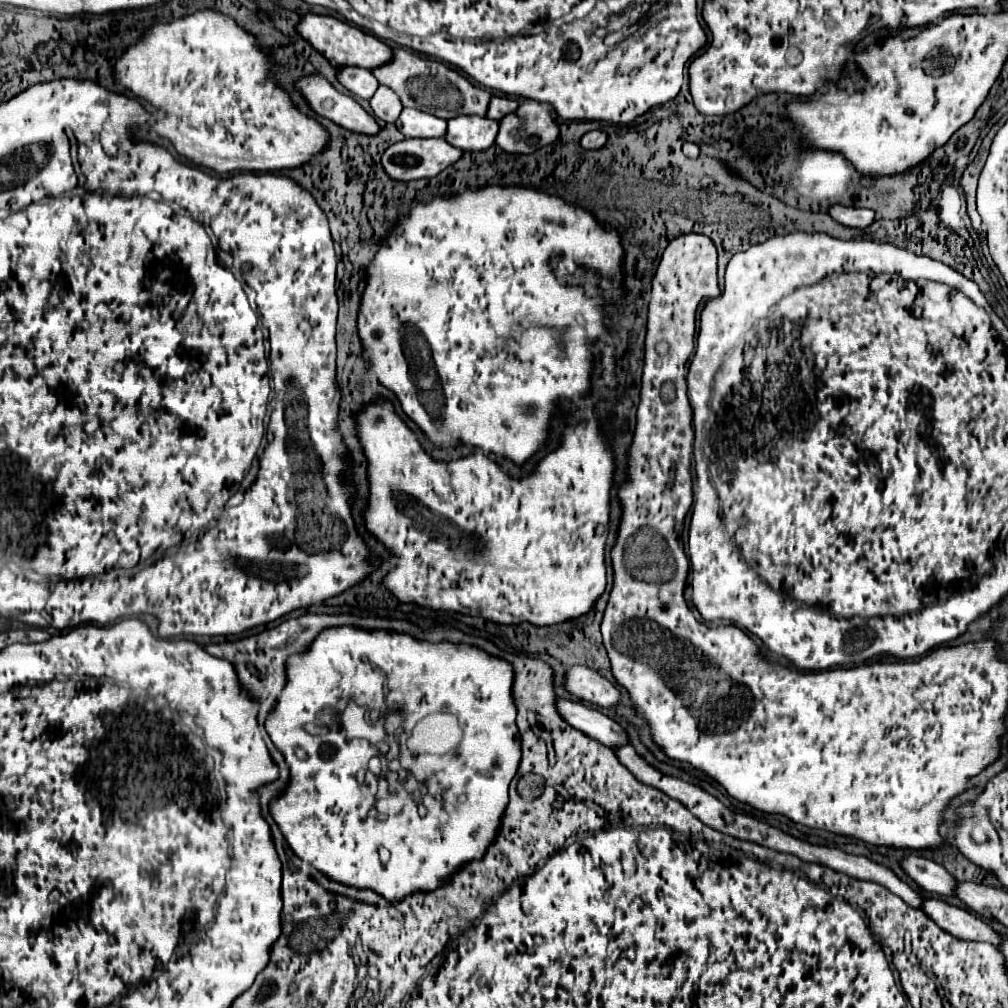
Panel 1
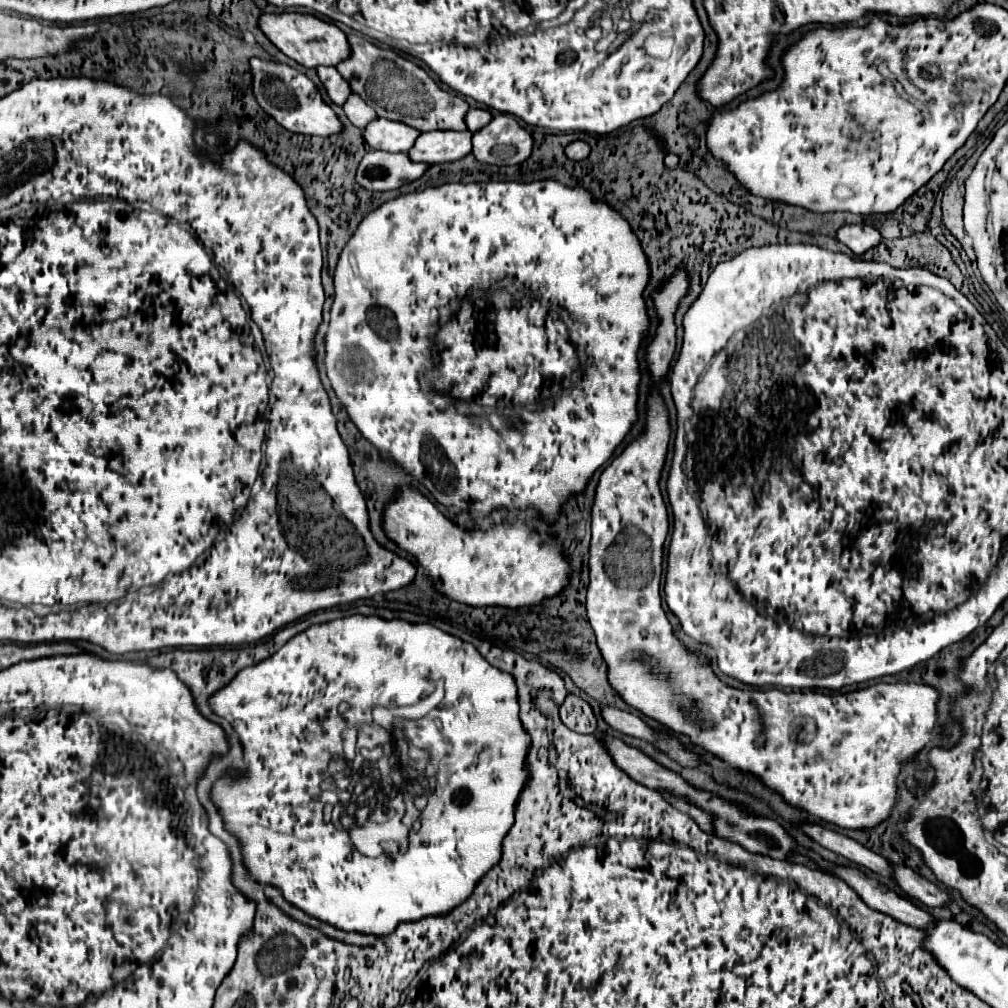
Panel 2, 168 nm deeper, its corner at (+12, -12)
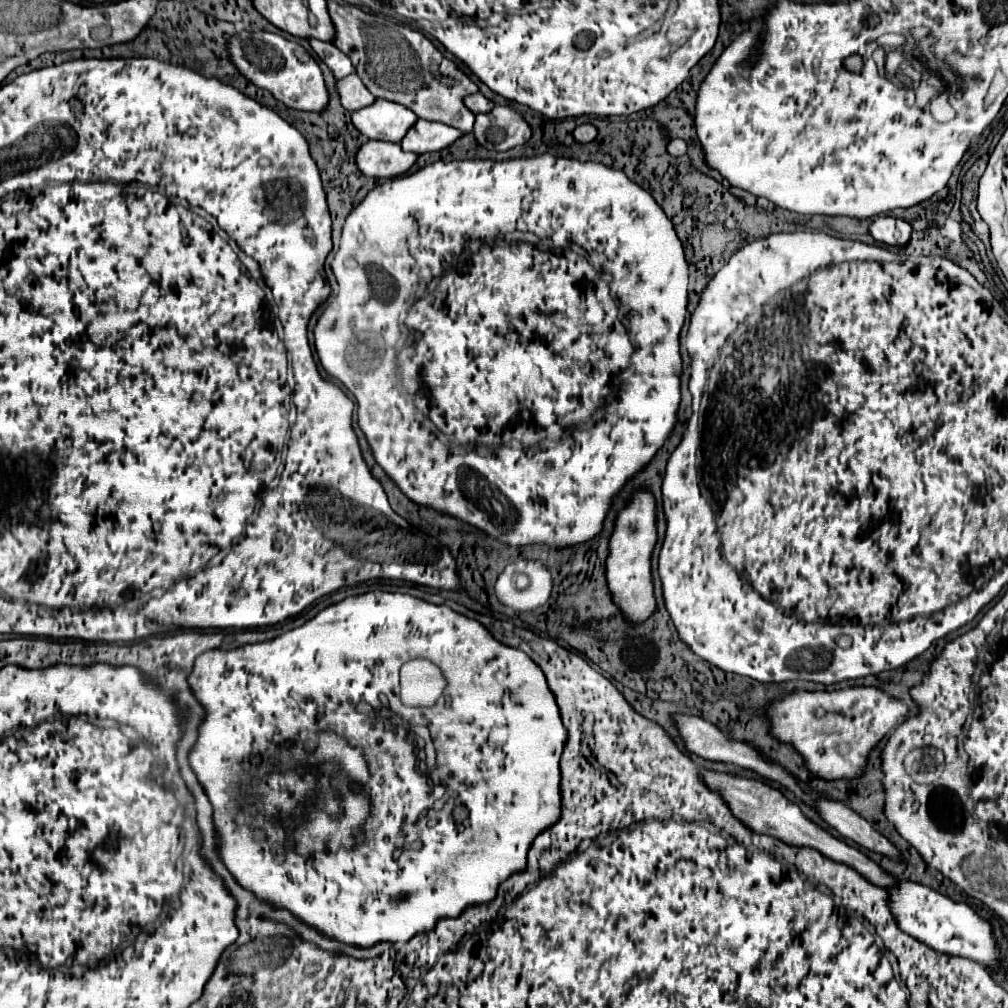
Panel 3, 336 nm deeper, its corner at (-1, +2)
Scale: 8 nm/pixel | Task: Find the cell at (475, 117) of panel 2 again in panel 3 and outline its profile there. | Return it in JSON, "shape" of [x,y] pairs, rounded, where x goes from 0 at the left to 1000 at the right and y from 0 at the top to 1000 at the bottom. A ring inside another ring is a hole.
{"shape":[[[478,93],[462,95],[462,97],[460,97],[460,103],[462,103],[462,107],[464,107],[466,111],[470,111],[470,113],[474,113],[474,111],[486,111],[486,109],[490,107],[490,103],[488,103],[482,95],[478,95]]]}

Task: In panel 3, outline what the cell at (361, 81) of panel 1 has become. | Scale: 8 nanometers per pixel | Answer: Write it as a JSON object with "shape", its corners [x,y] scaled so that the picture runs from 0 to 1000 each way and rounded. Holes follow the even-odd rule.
{"shape":[[[306,38],[306,42],[312,48],[313,56],[329,69],[329,73],[331,73],[333,79],[337,79],[339,75],[351,73],[351,65],[349,65],[347,58],[343,54],[339,54],[331,44],[319,42],[319,40],[313,40],[313,38]]]}

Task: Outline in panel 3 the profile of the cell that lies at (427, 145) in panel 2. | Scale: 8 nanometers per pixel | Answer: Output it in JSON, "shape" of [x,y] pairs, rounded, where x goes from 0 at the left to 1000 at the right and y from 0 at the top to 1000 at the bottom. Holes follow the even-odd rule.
{"shape":[[[413,119],[411,125],[399,137],[397,145],[401,151],[413,151],[413,153],[433,151],[433,149],[444,147],[456,135],[458,135],[458,131],[454,131],[442,123]]]}

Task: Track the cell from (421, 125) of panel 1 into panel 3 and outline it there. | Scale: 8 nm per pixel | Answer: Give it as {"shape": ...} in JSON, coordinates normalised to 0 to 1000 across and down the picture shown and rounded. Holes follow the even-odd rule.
{"shape":[[[371,99],[367,105],[349,111],[347,119],[367,139],[397,141],[415,115],[387,99]]]}

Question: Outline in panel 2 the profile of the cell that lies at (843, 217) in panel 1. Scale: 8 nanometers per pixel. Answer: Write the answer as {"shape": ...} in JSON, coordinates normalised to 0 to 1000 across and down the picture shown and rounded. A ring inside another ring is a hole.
{"shape":[[[838,222],[830,228],[830,238],[842,244],[848,252],[856,252],[872,242],[874,232],[860,222]]]}

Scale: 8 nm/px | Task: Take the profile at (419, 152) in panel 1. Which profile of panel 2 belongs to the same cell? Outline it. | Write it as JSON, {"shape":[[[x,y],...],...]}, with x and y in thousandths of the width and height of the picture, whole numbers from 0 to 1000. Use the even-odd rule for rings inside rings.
{"shape":[[[366,151],[354,167],[354,181],[362,188],[394,188],[404,181],[418,177],[426,163],[406,159],[404,151]]]}

